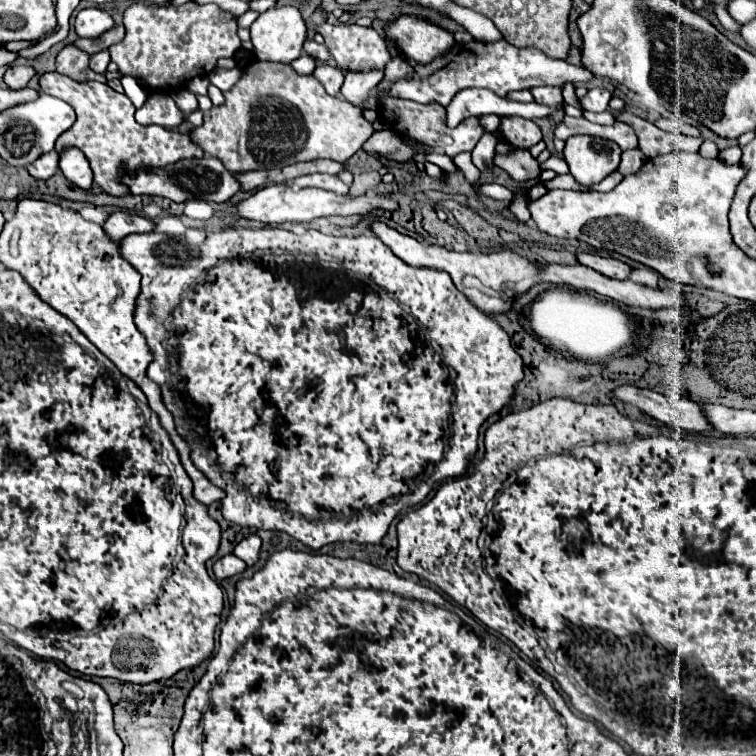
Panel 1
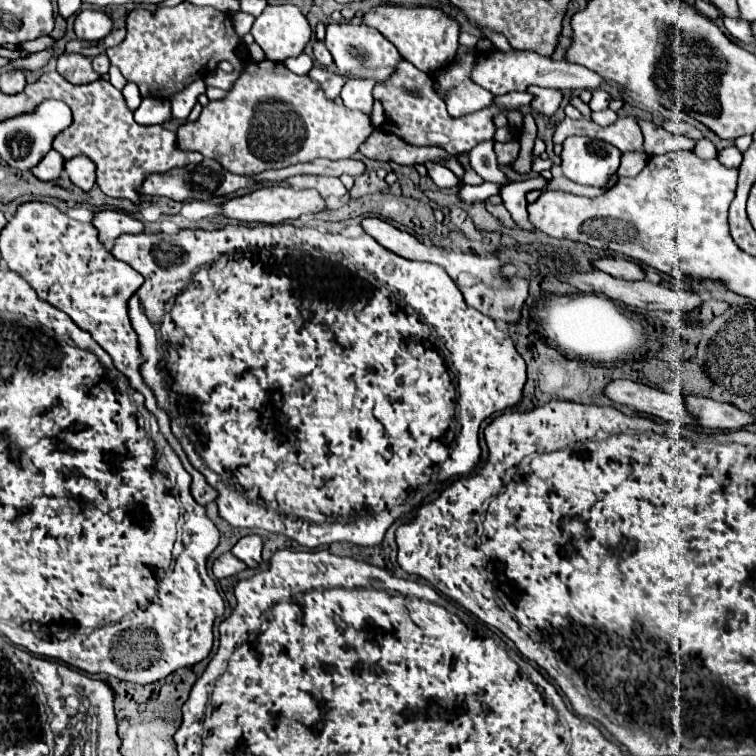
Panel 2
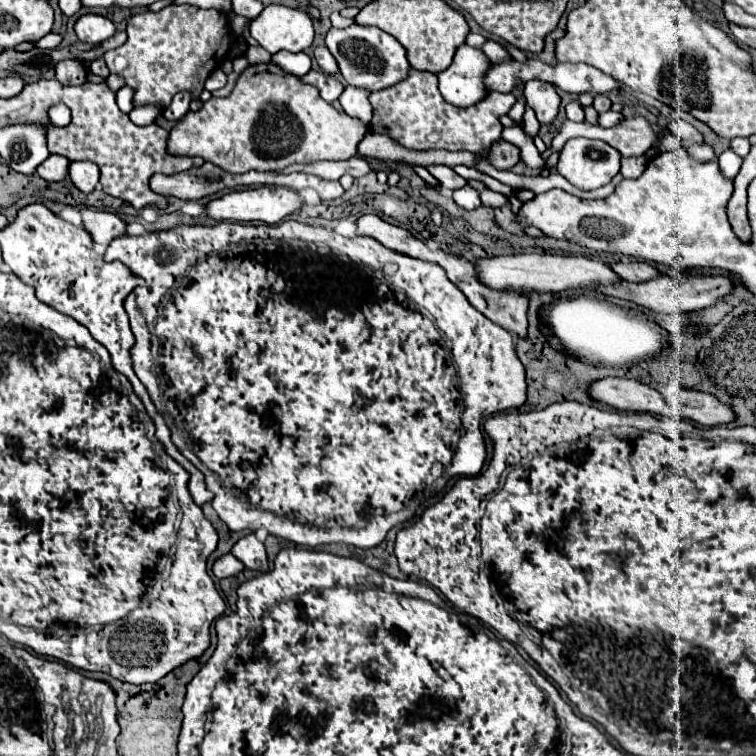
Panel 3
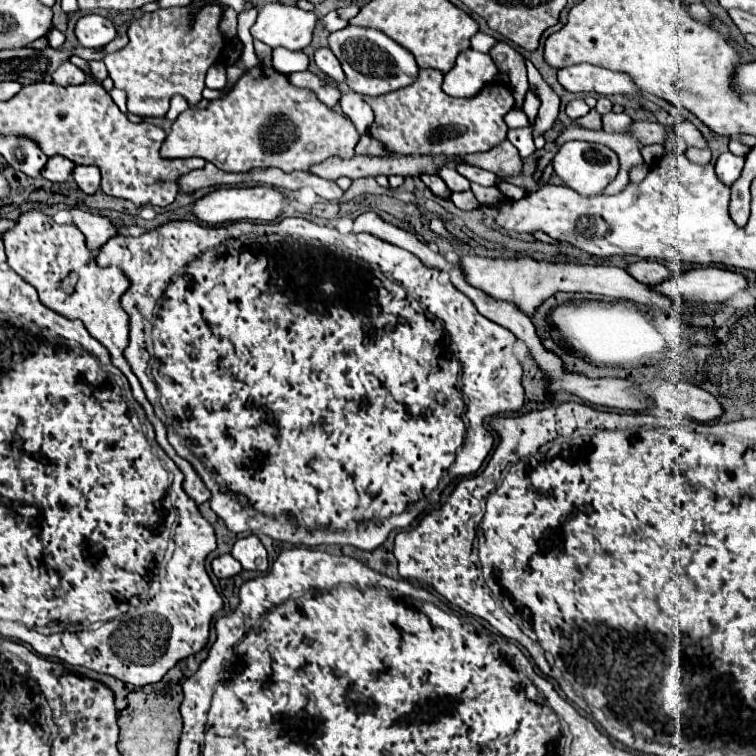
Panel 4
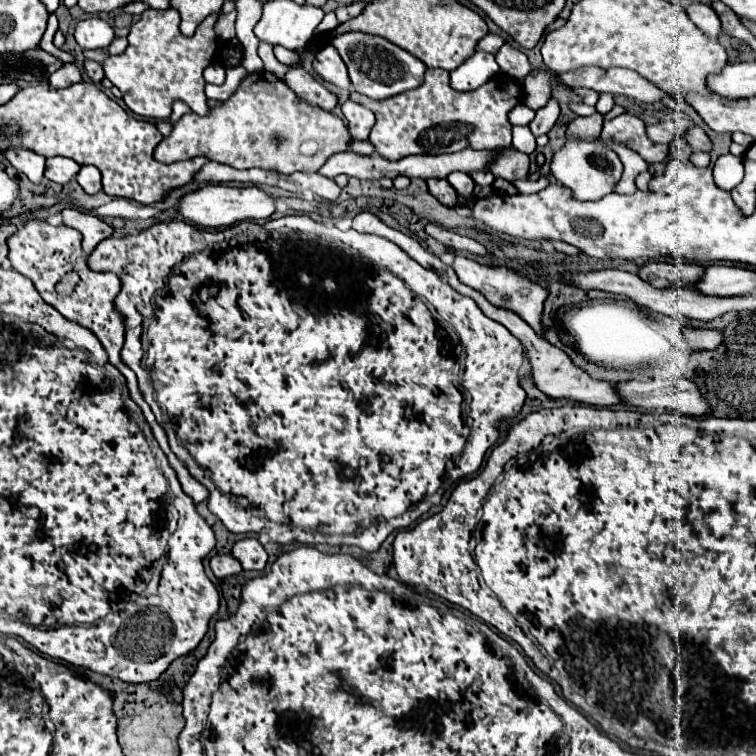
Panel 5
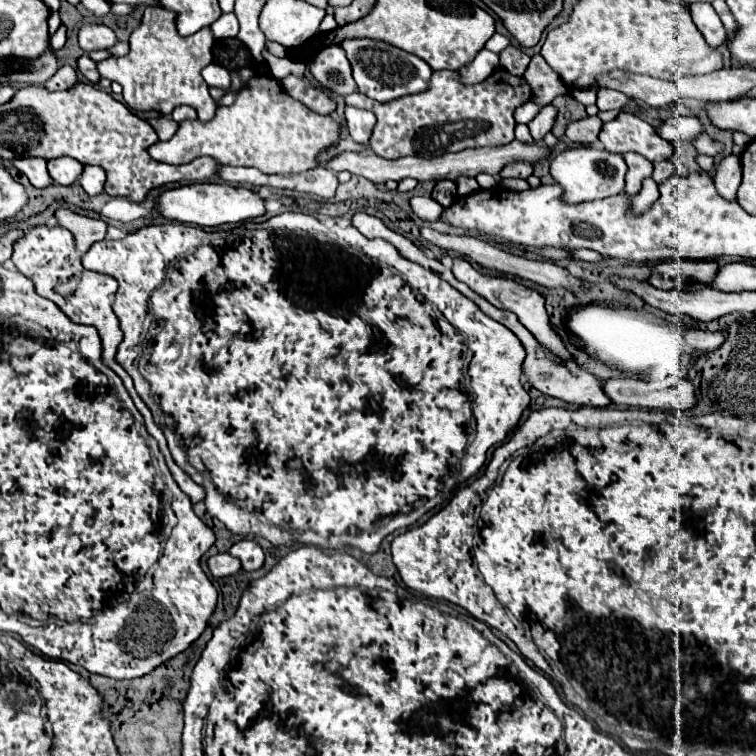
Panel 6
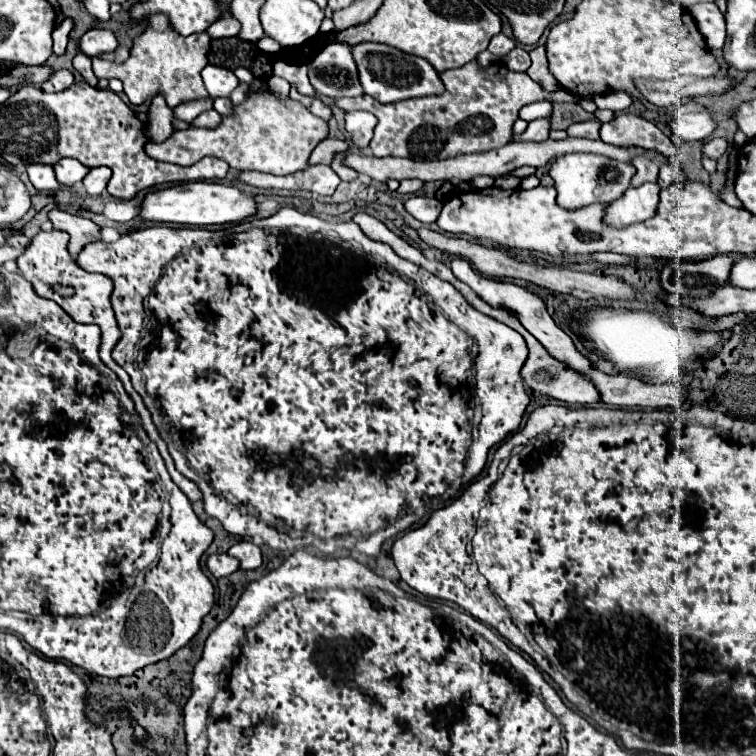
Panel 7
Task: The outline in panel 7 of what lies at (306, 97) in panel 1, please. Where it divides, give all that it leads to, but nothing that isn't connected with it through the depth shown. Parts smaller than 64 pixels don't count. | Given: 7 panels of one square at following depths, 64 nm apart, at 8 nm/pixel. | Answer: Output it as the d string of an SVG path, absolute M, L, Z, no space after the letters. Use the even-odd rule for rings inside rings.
M248 90L242 104L232 108L232 114L222 116L222 122L210 130L210 128L196 128L190 126L186 130L174 132L164 142L148 142L146 152L150 158L160 162L172 162L178 166L194 164L196 160L202 160L204 156L214 156L224 160L234 170L258 170L258 172L270 172L270 174L294 174L308 168L308 158L312 150L328 138L328 122L314 116L308 108L304 108L300 102L294 100L278 100L270 90Z

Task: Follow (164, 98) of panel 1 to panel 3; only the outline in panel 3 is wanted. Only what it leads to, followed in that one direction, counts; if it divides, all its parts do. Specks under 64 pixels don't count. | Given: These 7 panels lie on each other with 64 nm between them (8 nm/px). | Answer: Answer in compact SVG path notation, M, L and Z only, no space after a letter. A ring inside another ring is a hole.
M144 104L144 106L134 108L134 110L130 112L130 120L132 120L134 124L138 124L138 126L148 126L148 124L152 124L158 116L162 116L162 112L164 112L164 108L158 106L158 104Z

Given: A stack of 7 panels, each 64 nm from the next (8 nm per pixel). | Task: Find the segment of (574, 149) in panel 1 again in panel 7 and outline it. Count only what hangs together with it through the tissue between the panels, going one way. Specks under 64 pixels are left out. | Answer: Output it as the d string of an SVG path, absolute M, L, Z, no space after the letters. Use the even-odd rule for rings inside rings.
M590 152L564 154L556 158L550 166L550 176L554 178L554 186L558 190L558 204L568 210L582 208L592 202L614 202L620 194L626 192L626 188L630 188L632 174L634 174L632 164Z

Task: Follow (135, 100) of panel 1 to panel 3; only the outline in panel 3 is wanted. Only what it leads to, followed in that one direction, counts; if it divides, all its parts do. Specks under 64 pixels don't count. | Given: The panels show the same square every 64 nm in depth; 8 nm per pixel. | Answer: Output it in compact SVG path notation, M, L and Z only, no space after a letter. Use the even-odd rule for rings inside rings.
M124 86L118 90L118 106L128 114L134 108L134 90Z

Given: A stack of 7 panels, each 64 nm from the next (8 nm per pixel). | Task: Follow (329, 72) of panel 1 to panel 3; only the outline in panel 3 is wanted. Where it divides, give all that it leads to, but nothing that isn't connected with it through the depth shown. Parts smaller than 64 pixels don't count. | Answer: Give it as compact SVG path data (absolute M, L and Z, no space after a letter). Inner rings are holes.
M310 70L306 76L302 76L302 80L306 84L312 84L320 90L320 96L326 100L326 102L336 102L338 96L342 94L344 90L344 84L334 78L332 74L324 74L324 72L318 72L318 70Z

